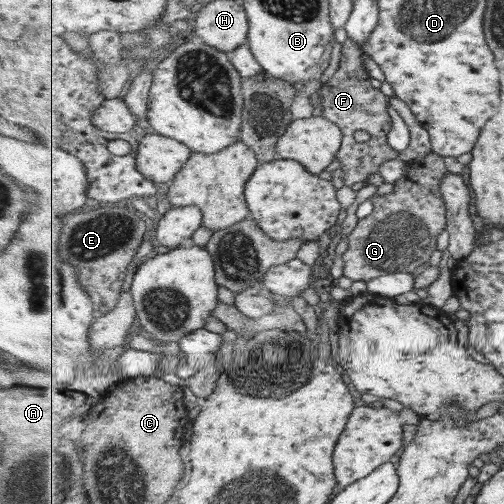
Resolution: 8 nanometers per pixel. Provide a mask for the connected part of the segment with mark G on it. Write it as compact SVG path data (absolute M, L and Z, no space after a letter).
M435 152L411 161L407 165L405 177L401 177L394 185L393 193L387 195L373 195L371 199L375 204L372 216L359 220L356 228L348 235L346 248L343 249L344 261L343 275L353 280L363 280L368 283L374 278L381 278L387 273L411 272L413 275L421 274L429 262L433 262L433 252L437 248L439 234L447 227L447 207L441 193L441 182L447 176L447 166L443 155Z

